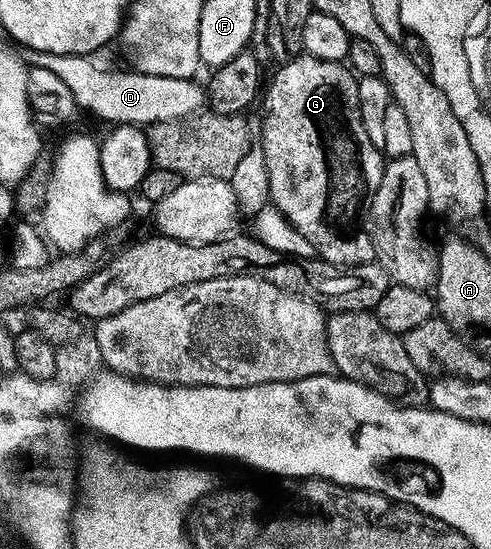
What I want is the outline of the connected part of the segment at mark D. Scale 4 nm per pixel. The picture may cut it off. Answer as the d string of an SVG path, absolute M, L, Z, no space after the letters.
M23 47L18 56L28 68L50 69L56 77L61 77L61 82L71 90L79 108L84 112L92 111L107 125L170 123L172 119L186 119L196 114L202 108L199 106L205 103L204 88L200 84L198 87L195 79L157 77L134 69L111 75L110 69L94 63L91 55L58 55L32 47Z

